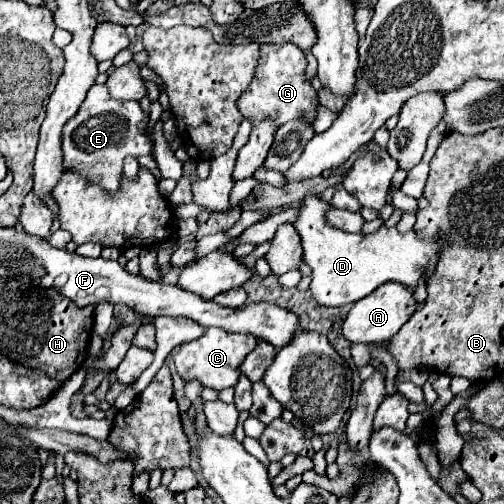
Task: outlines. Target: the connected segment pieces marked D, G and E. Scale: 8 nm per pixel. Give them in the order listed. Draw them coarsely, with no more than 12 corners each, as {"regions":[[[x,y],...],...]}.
{"regions":[[[307,194],[297,222],[311,294],[343,306],[385,282],[411,292],[443,240],[385,224],[347,234]],[[263,44],[255,76],[237,100],[253,124],[313,124],[317,92],[305,54]],[[87,92],[63,166],[113,192],[125,156],[153,150],[139,102]]]}

